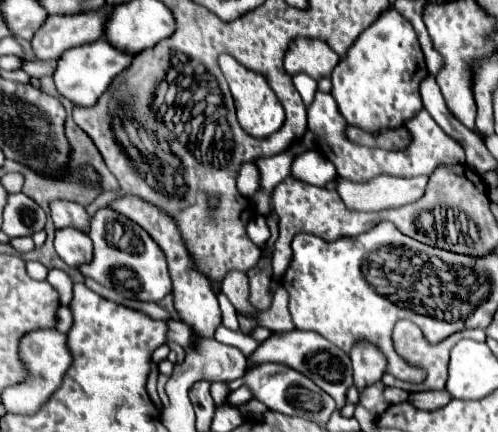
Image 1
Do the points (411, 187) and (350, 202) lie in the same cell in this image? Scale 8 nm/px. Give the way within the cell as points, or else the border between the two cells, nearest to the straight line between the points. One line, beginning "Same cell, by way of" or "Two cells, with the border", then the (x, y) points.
Same cell, by way of (380, 197)

